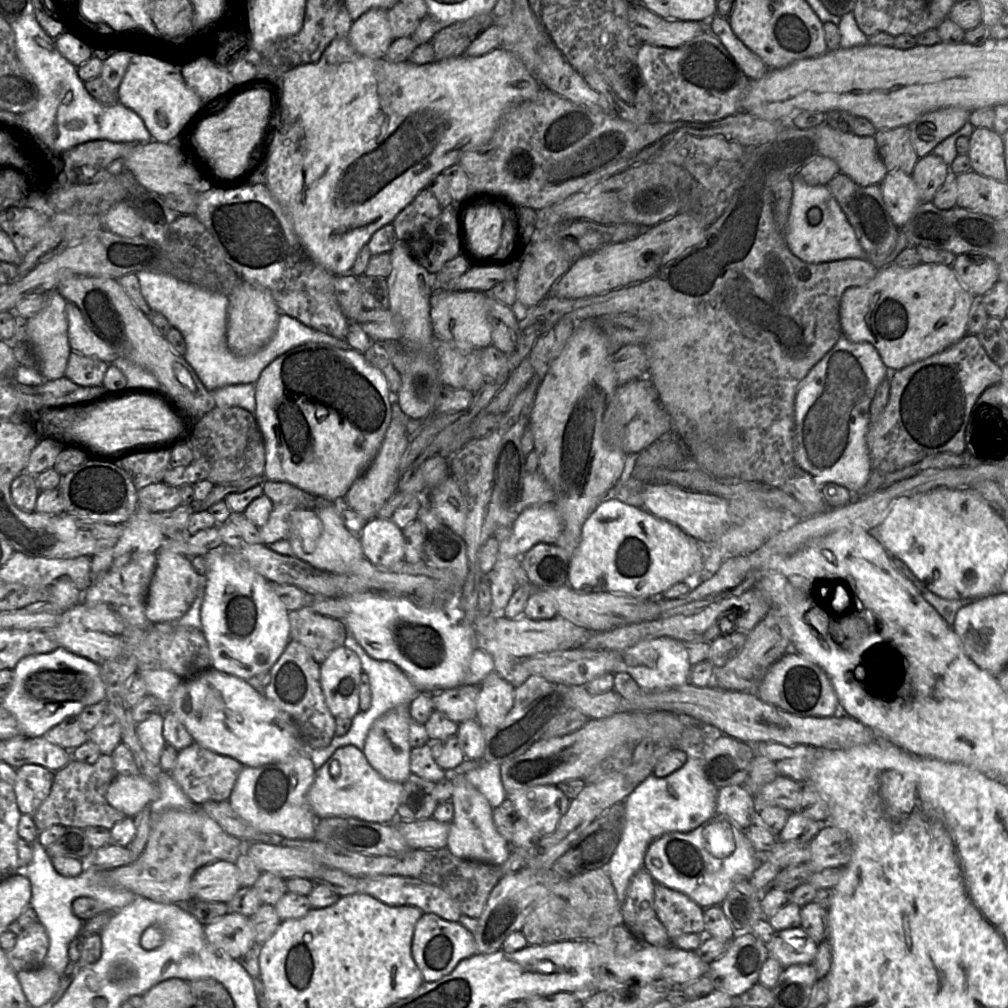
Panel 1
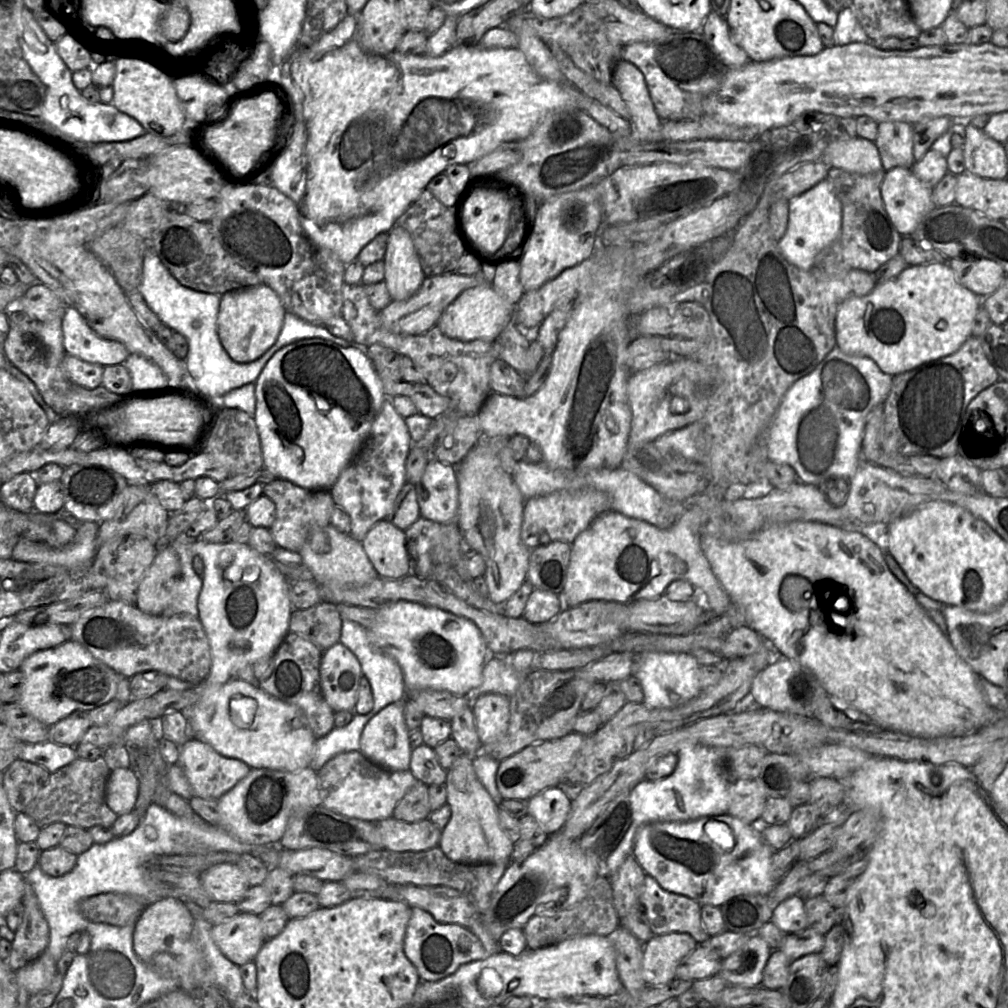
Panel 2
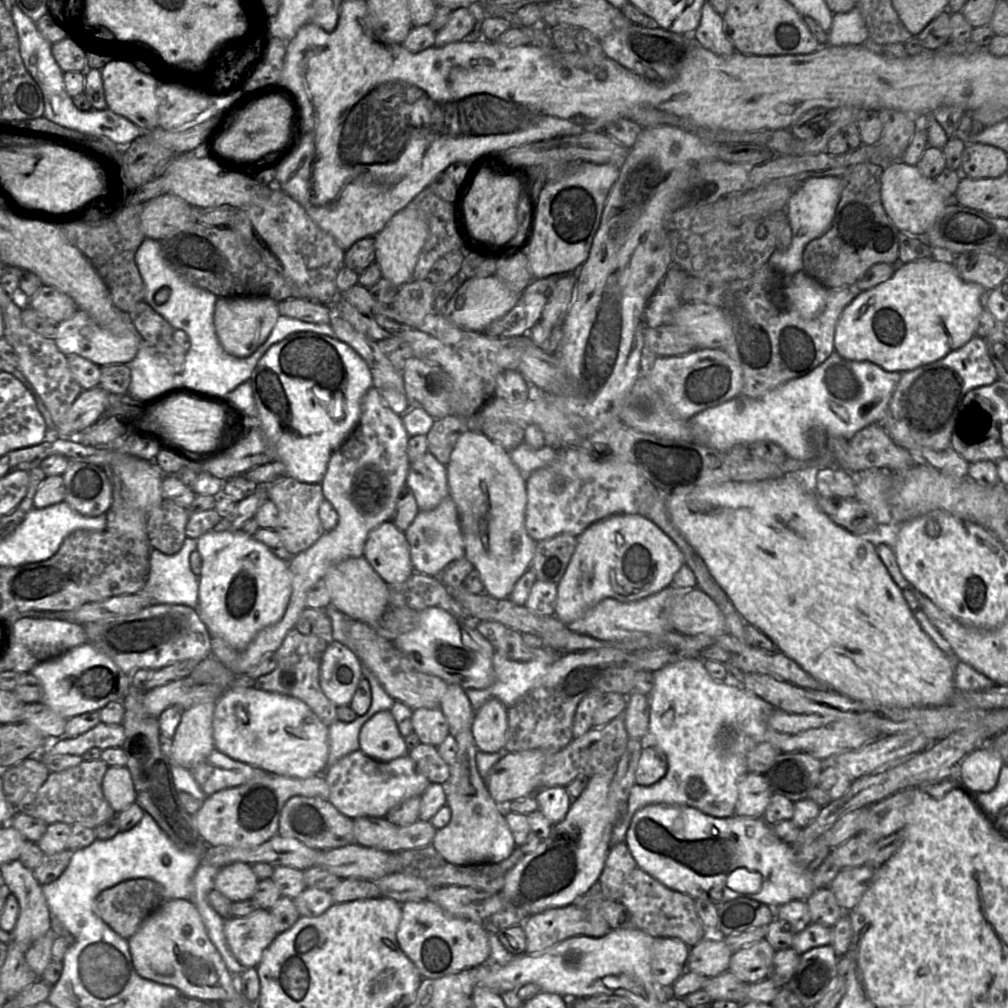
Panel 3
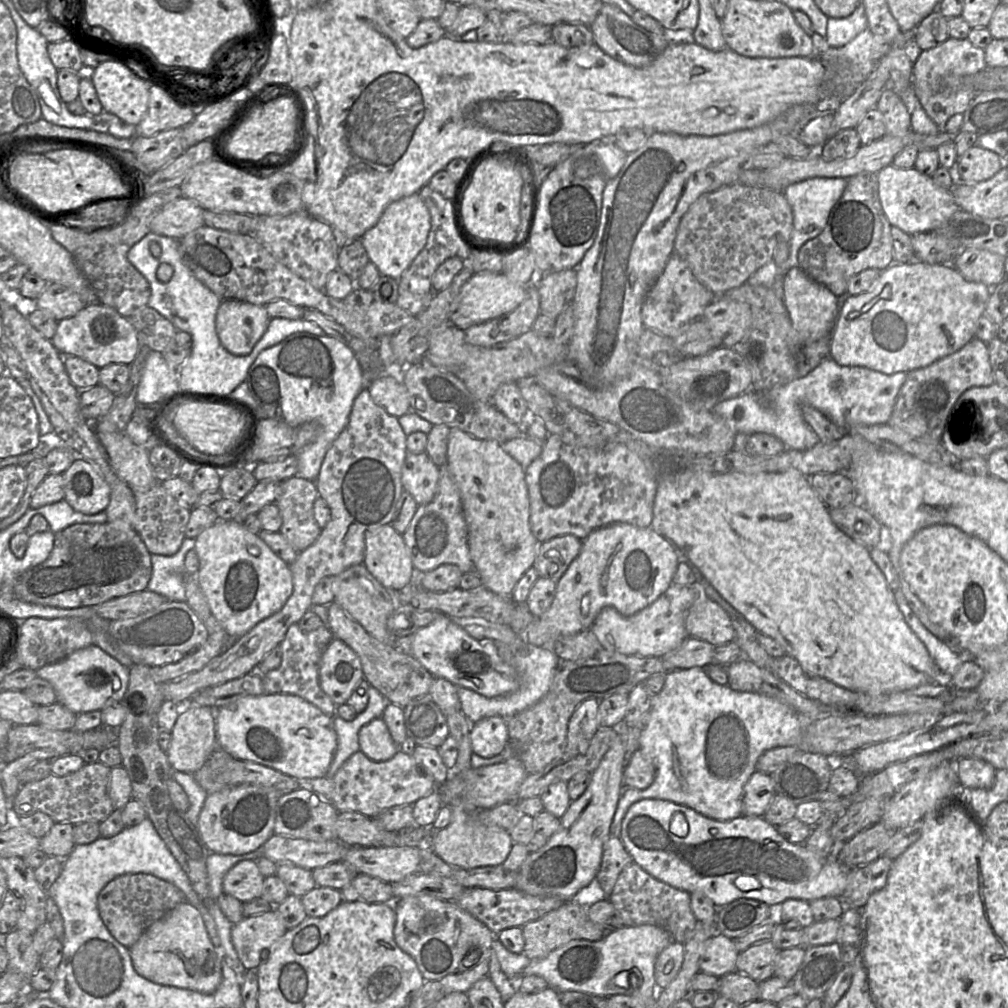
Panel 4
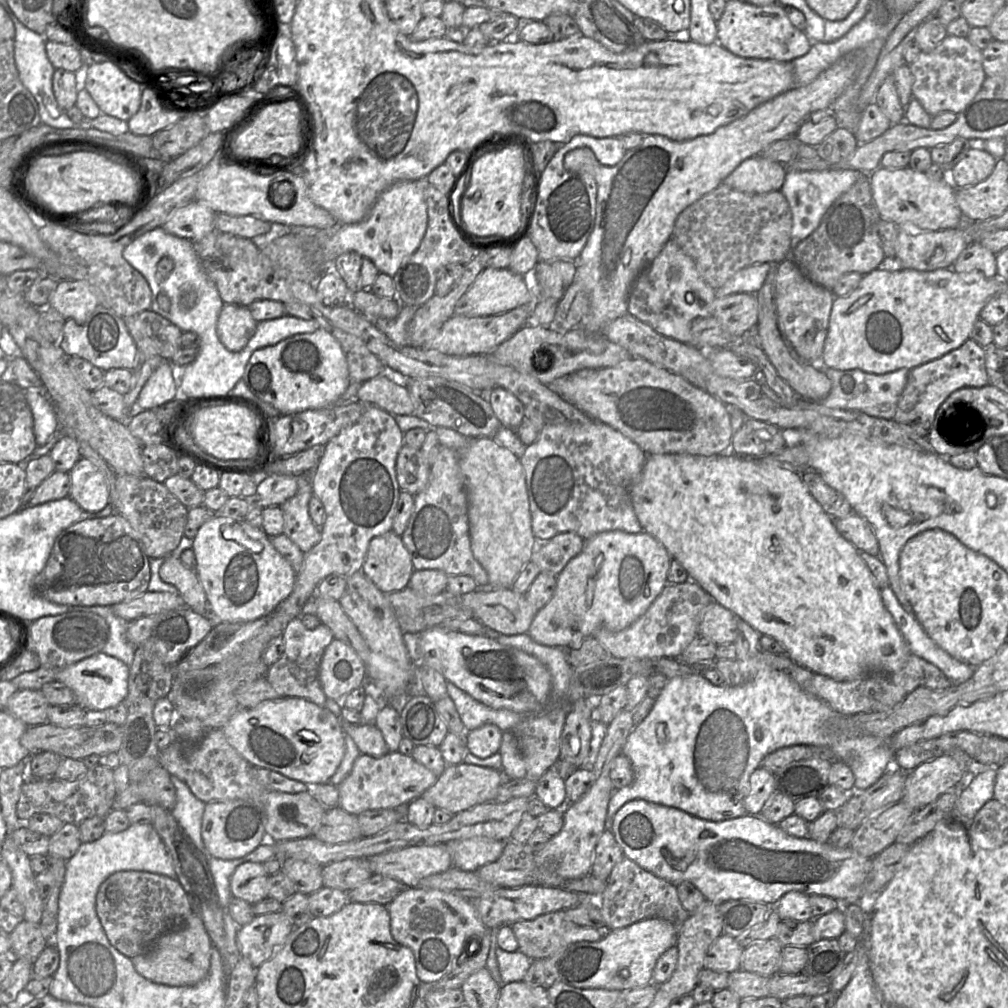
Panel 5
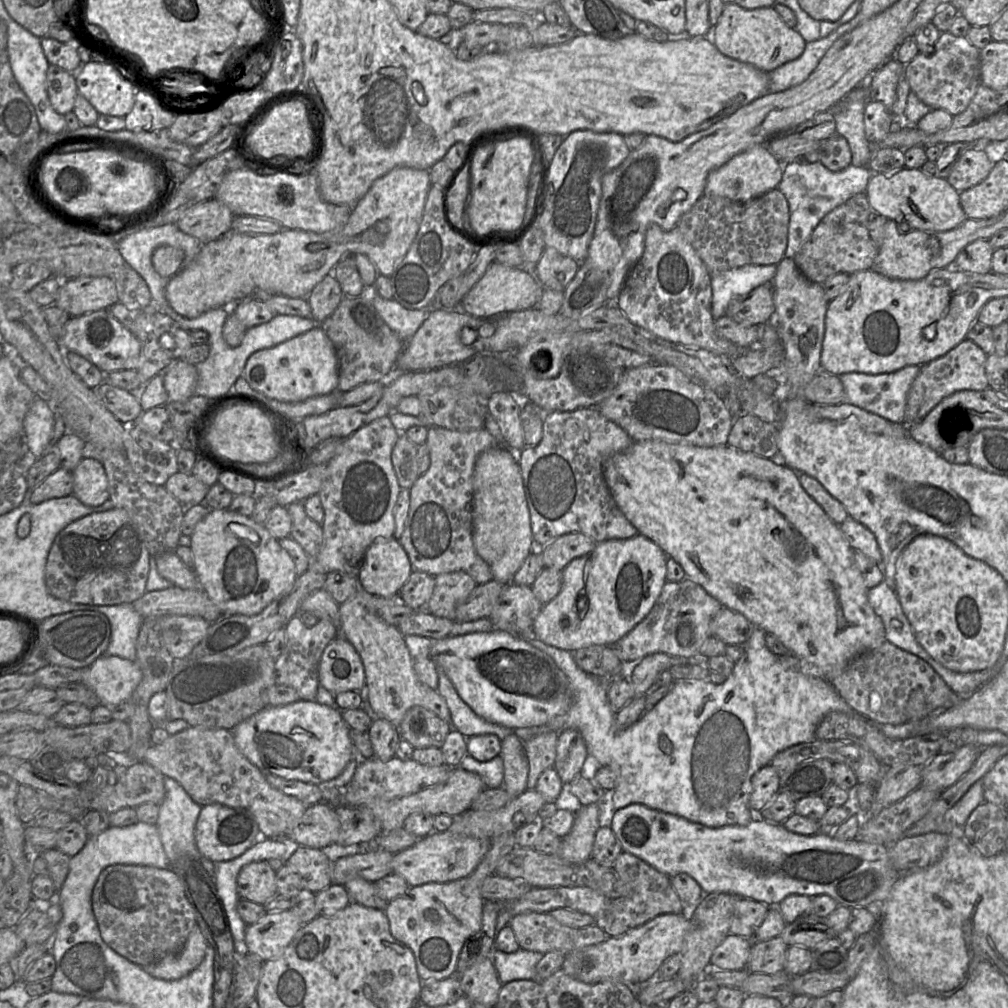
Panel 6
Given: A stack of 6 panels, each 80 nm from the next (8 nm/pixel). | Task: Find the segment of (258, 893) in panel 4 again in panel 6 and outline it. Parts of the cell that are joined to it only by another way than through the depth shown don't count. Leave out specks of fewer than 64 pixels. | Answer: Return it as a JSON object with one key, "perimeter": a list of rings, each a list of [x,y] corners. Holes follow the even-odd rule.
{"perimeter":[[[267,861],[244,866],[237,877],[240,899],[264,906],[277,895],[276,873]]]}

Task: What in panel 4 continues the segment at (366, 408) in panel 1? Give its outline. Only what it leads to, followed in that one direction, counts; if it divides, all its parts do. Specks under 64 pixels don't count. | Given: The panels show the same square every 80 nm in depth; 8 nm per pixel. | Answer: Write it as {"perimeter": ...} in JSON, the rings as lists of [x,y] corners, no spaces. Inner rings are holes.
{"perimeter":[[[308,332],[295,333],[263,350],[249,368],[245,382],[251,396],[257,402],[256,411],[263,419],[275,419],[292,427],[307,422],[316,422],[319,425],[318,437],[296,454],[298,459],[296,476],[315,481],[327,451],[349,422],[355,398],[366,387],[364,371],[352,349],[332,336]]]}

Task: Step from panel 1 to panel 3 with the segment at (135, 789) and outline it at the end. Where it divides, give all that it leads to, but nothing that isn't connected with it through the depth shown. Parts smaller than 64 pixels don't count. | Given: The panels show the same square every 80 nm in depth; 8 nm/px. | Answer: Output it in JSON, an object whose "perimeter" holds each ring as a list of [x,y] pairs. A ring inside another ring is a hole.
{"perimeter":[[[126,766],[108,767],[102,781],[102,791],[116,814],[136,802],[133,780]]]}

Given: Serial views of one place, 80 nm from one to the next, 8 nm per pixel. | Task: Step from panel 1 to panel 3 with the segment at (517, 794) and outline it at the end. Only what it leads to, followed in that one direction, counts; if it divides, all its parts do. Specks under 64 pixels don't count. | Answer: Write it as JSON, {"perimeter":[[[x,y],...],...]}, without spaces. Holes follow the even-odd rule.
{"perimeter":[[[562,786],[539,789],[534,796],[538,803],[538,810],[552,824],[556,824],[565,818],[573,801],[567,793],[566,787]]]}

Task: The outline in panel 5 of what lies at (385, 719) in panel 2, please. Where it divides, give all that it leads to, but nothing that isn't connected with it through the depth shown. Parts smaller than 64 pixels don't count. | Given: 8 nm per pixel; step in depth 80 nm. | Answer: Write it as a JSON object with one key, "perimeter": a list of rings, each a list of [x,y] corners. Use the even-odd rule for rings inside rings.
{"perimeter":[[[343,723],[343,729],[345,734],[353,739],[361,754],[381,757],[388,753],[383,735],[374,723],[365,725]]]}

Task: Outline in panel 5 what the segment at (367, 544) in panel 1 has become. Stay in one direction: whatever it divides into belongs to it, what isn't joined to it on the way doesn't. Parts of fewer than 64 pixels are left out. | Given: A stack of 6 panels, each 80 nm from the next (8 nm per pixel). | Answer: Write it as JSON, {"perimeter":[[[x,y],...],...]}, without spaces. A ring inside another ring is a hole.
{"perimeter":[[[392,530],[371,539],[361,570],[385,594],[408,587],[414,572],[409,552]]]}

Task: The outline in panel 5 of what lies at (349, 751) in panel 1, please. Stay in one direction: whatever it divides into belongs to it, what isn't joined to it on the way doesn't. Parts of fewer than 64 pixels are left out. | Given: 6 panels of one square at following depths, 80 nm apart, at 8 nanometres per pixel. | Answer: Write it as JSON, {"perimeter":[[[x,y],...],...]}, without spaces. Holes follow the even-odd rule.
{"perimeter":[[[399,751],[388,752],[381,757],[360,754],[351,772],[338,785],[338,807],[356,816],[368,810],[403,809],[434,785],[437,779],[431,770]]]}

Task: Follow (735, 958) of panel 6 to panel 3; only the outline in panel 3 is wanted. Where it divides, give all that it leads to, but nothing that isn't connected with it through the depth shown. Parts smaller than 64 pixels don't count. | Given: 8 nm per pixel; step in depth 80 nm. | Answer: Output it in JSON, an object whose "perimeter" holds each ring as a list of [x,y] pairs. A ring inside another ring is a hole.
{"perimeter":[[[711,932],[690,947],[686,971],[701,974],[707,978],[718,976],[729,971],[732,954],[723,938]]]}

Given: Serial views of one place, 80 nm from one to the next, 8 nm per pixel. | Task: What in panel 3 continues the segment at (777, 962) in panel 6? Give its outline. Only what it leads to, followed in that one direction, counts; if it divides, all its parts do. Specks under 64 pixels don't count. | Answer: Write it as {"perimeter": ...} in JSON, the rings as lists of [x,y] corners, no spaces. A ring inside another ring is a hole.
{"perimeter":[[[765,939],[734,952],[729,971],[745,983],[755,983],[768,978],[775,949]]]}

